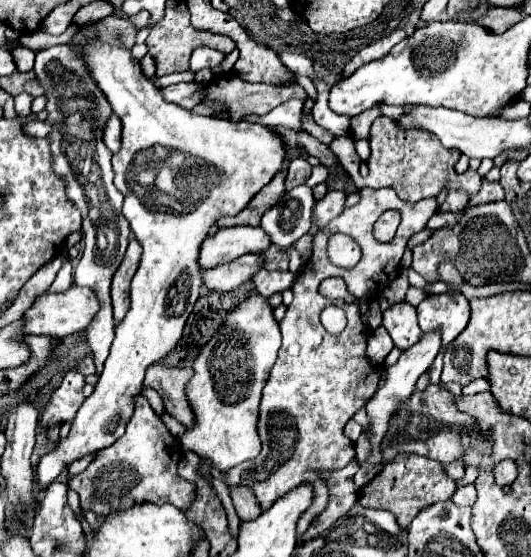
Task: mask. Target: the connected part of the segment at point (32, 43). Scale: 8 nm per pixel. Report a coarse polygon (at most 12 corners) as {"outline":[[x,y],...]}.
{"outline":[[70,25],[60,35],[44,30],[20,37],[21,45],[31,50],[68,44],[77,32]]}

